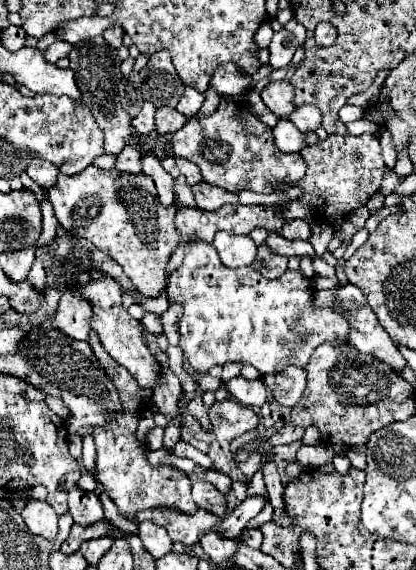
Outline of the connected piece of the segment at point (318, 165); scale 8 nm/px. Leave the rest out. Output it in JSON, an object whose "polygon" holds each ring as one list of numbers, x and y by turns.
{"polygon":[[329,135,327,141,307,145,299,153,307,161,307,173,299,181,299,187,303,187,301,199,321,211,325,217,345,217,357,207,365,205,369,197,381,189,385,163,381,157,379,139,375,135]]}

